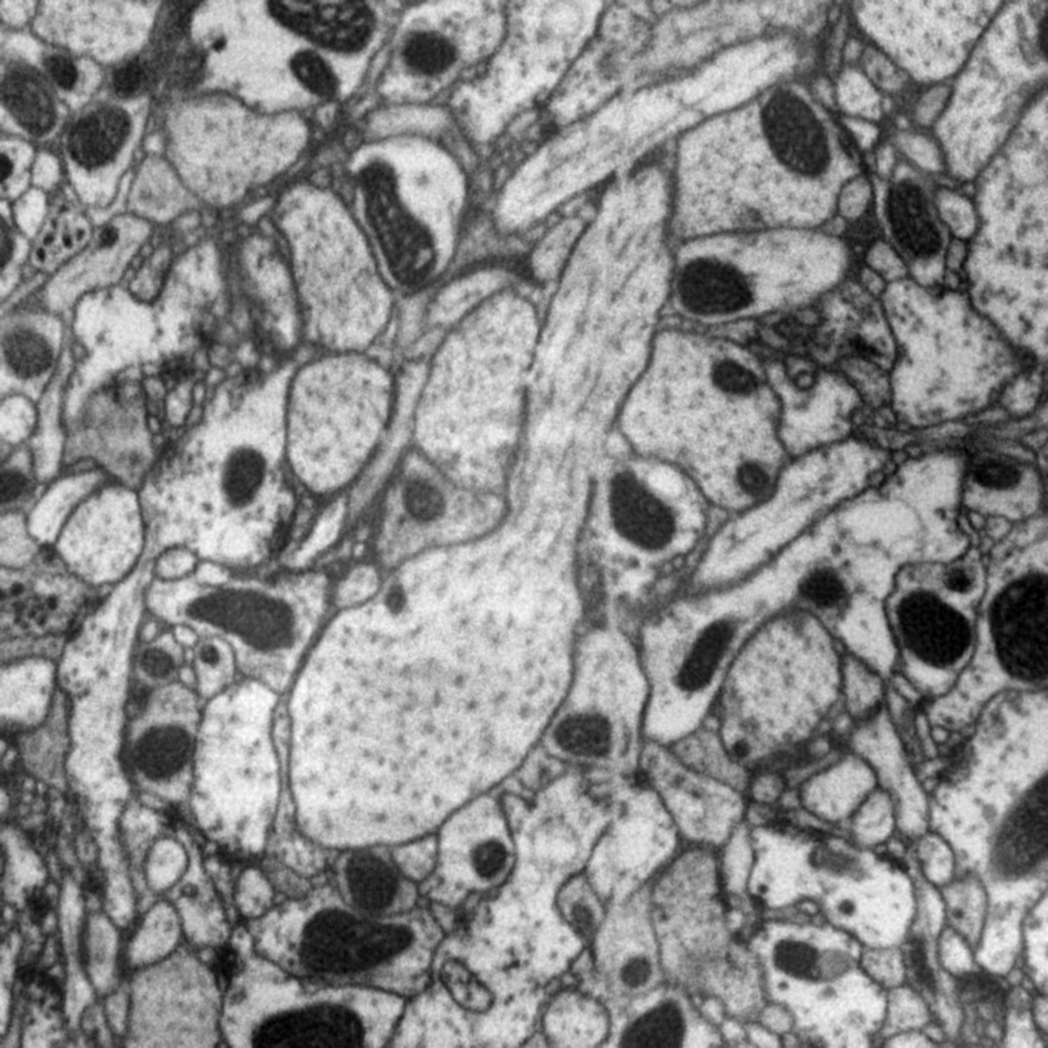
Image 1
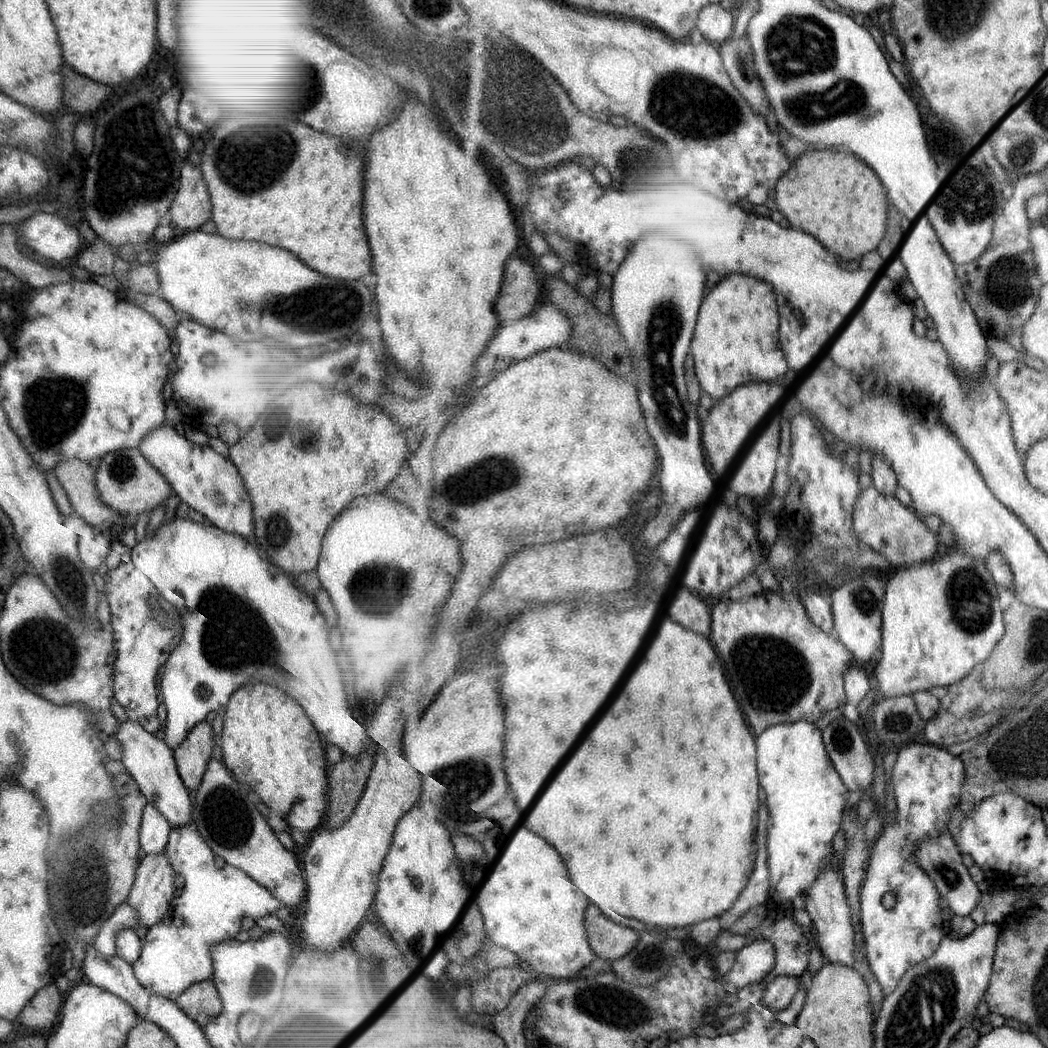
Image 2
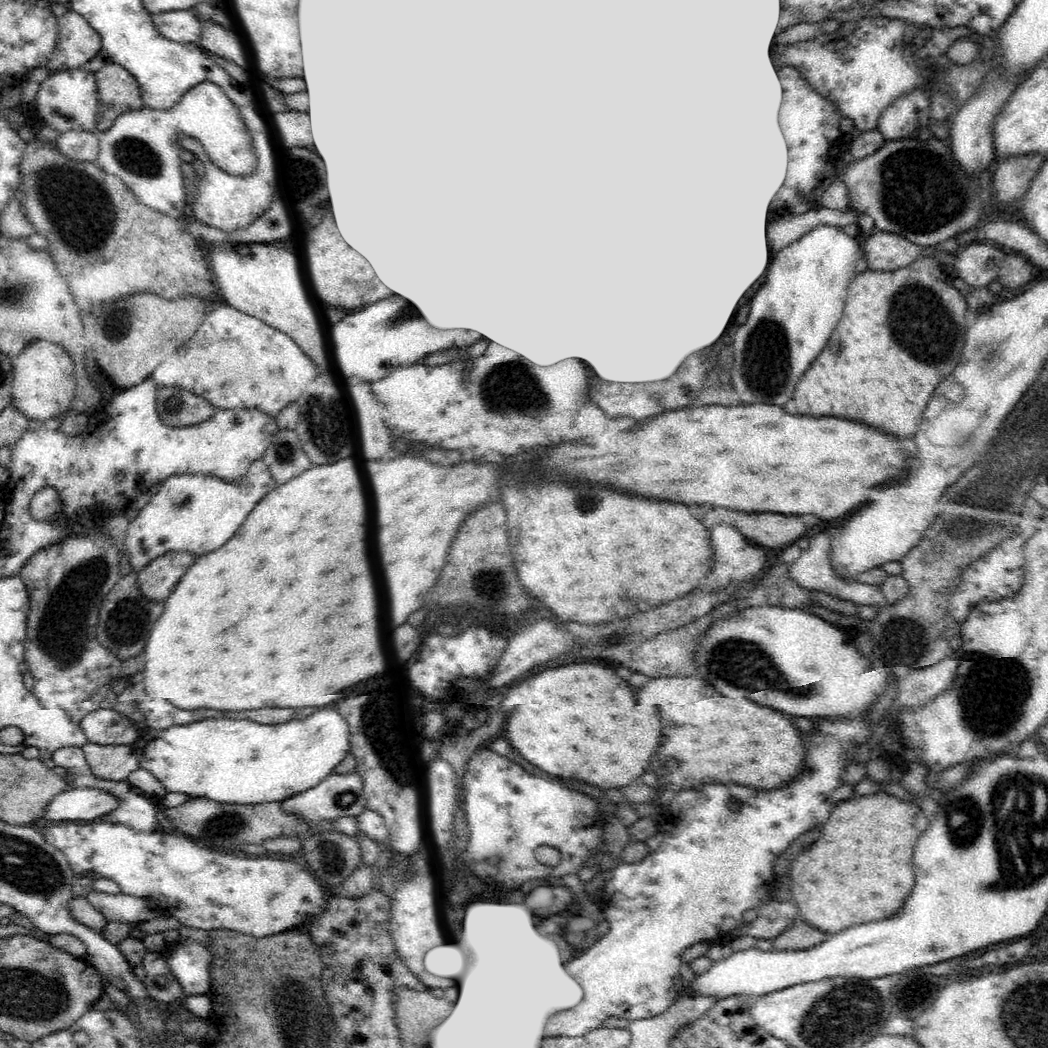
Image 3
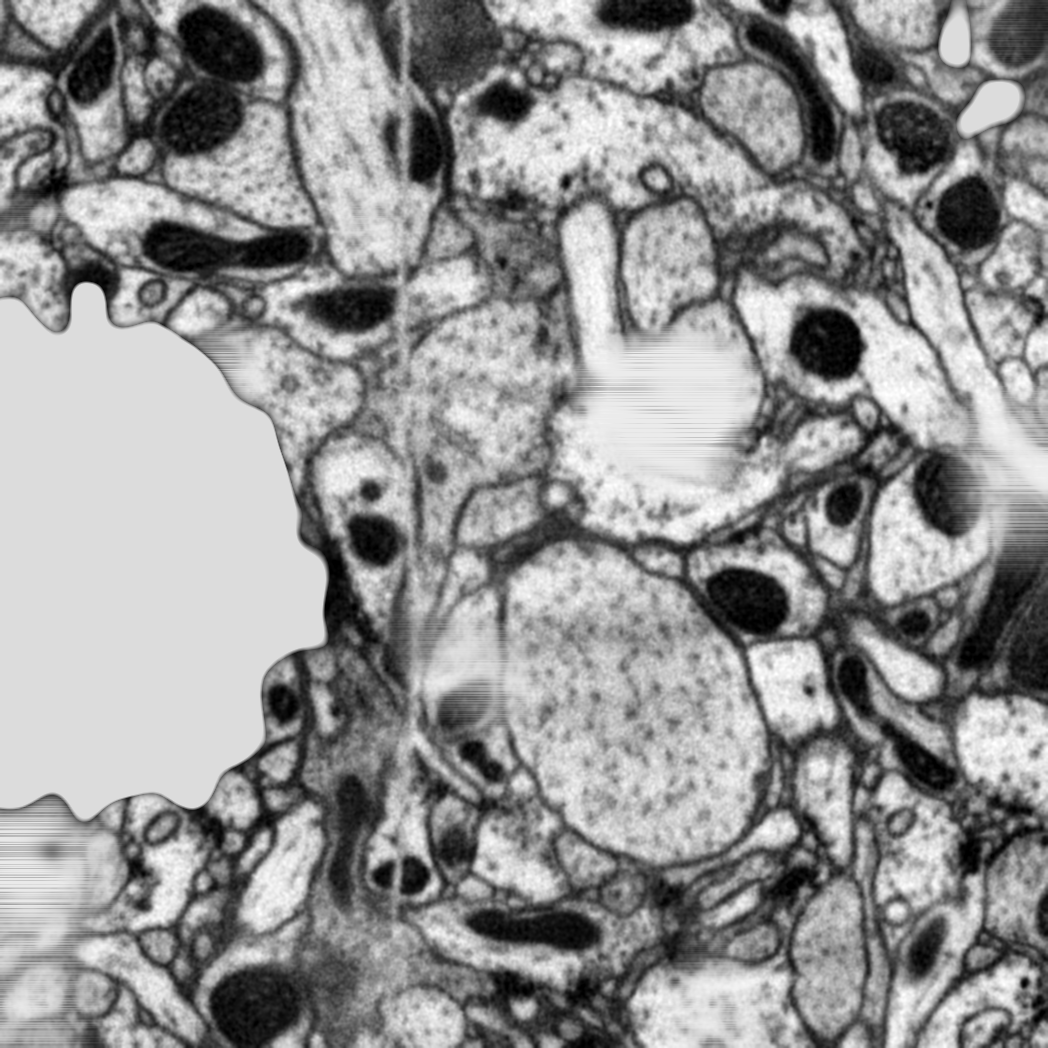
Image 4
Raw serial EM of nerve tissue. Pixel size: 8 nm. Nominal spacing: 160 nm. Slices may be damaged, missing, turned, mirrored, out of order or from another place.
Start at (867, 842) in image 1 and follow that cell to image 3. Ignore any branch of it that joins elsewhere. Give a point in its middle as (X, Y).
(295, 129)

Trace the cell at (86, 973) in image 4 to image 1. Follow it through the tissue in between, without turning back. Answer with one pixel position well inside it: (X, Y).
(907, 1012)

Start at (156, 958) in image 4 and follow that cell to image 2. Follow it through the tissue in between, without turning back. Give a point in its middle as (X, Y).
(200, 1003)

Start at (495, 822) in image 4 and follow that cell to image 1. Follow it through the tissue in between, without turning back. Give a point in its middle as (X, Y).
(474, 848)

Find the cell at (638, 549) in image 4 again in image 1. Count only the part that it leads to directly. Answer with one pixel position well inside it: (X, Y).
(358, 585)

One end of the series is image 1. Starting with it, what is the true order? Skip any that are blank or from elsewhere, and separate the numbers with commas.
1, 3, 2, 4

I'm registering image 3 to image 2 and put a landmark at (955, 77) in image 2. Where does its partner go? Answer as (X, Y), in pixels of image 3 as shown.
(972, 1011)

